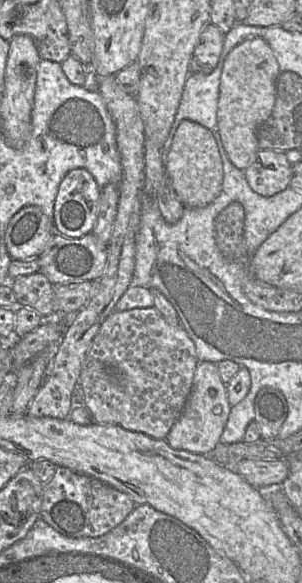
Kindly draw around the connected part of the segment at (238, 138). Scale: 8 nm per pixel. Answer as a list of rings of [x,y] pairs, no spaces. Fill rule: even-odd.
[[[261,37],[244,40],[225,58],[220,78],[217,127],[228,158],[242,171],[254,162],[260,150],[257,131],[273,110],[276,82],[281,72],[273,50]]]

